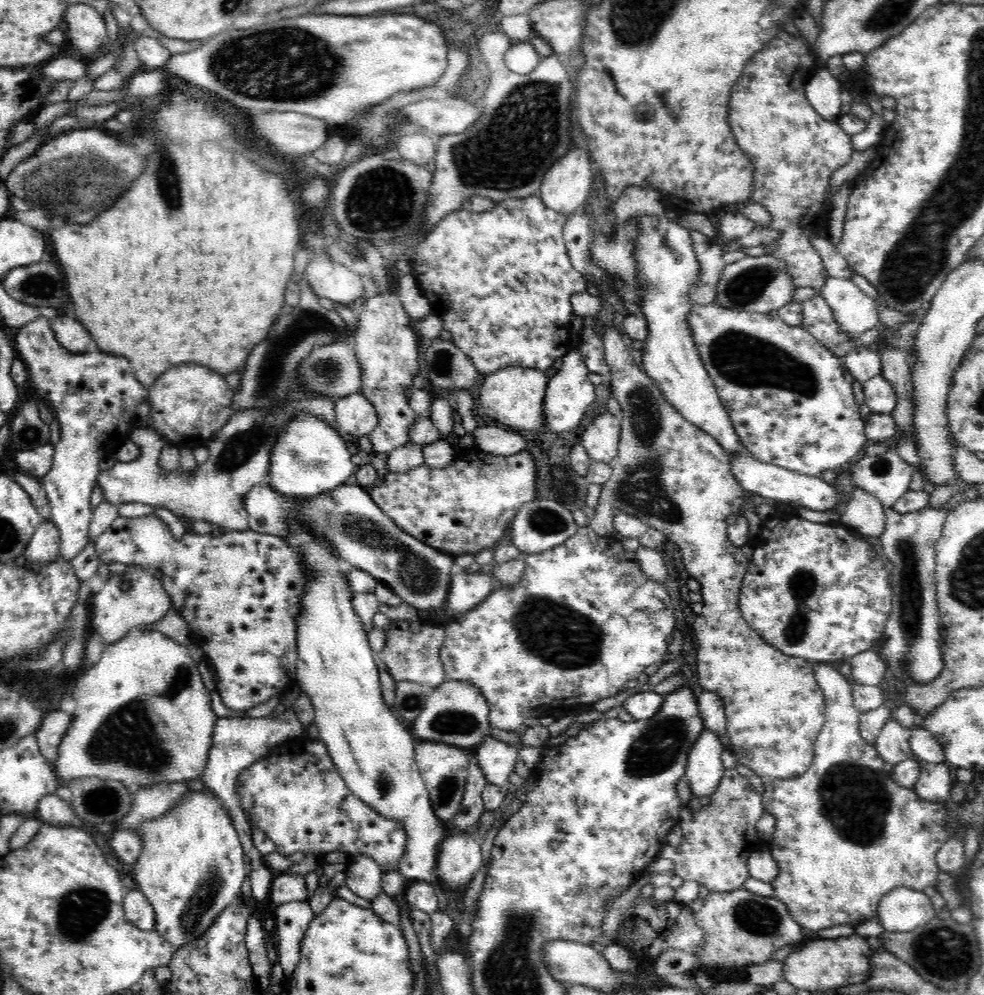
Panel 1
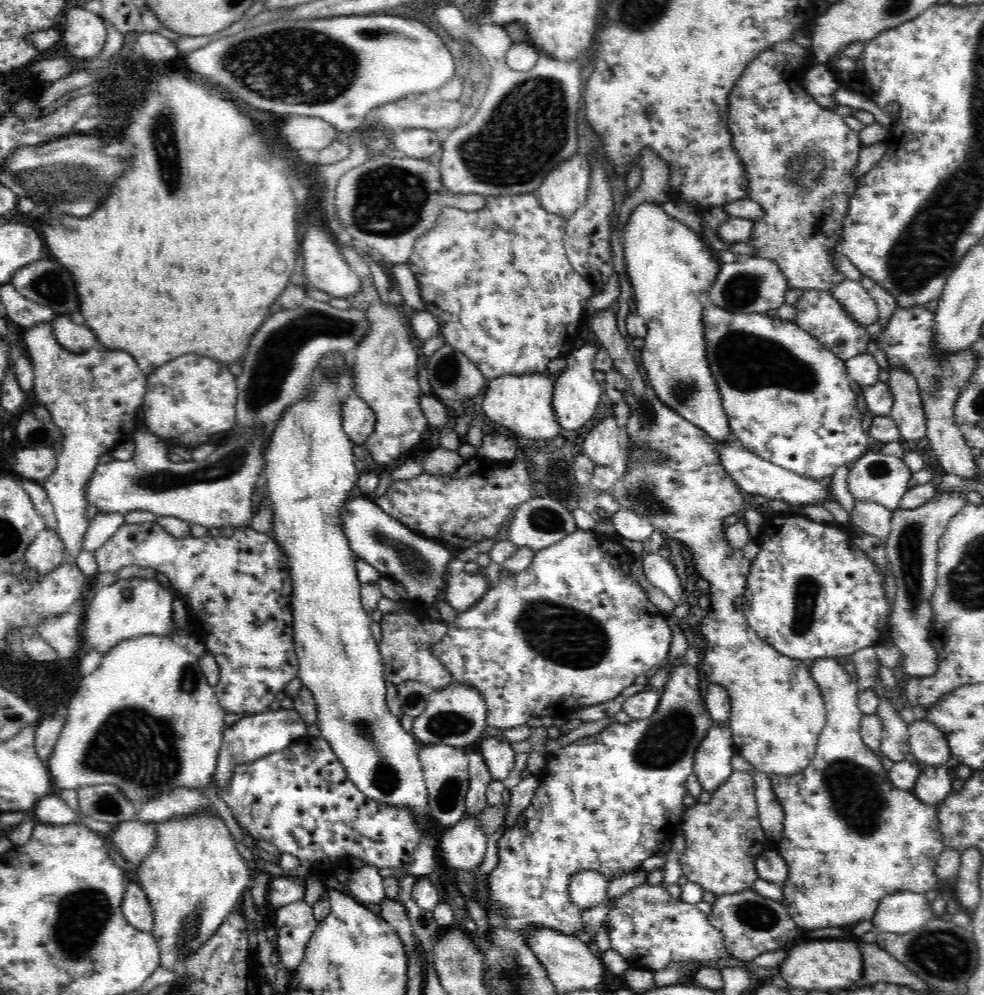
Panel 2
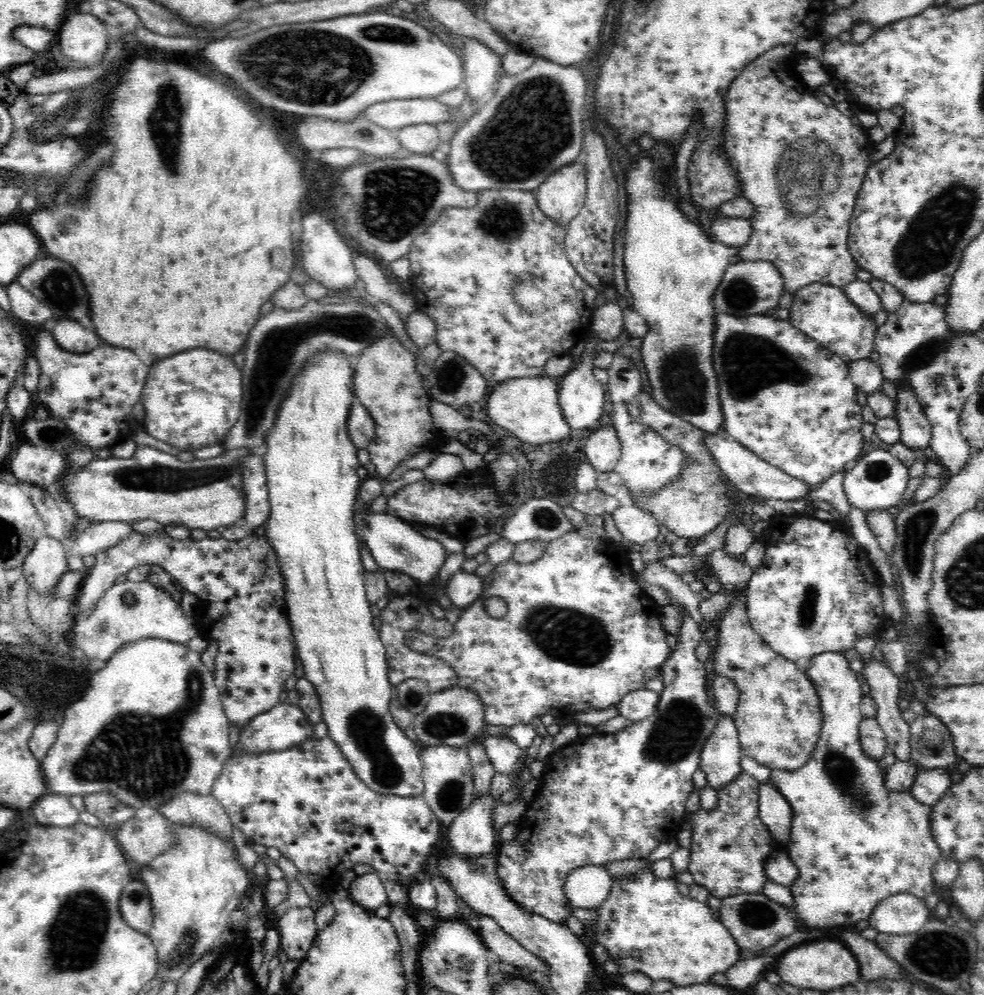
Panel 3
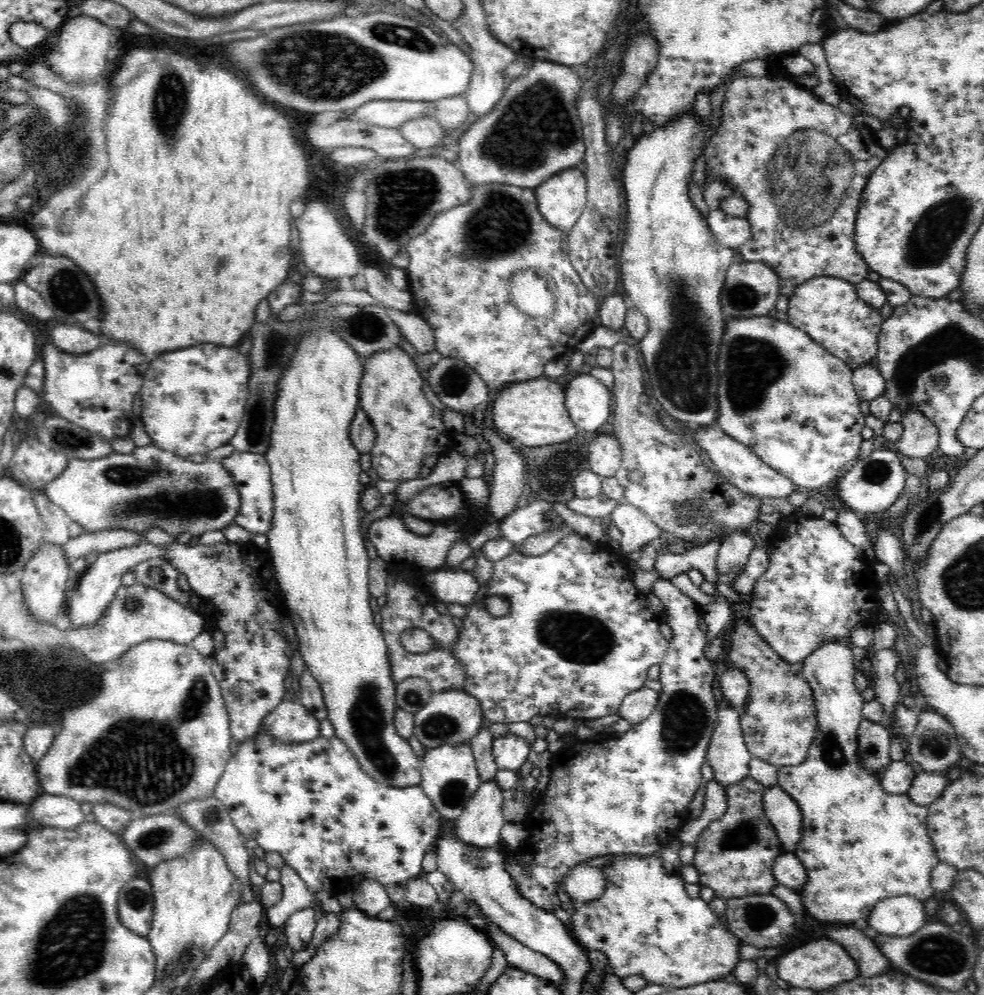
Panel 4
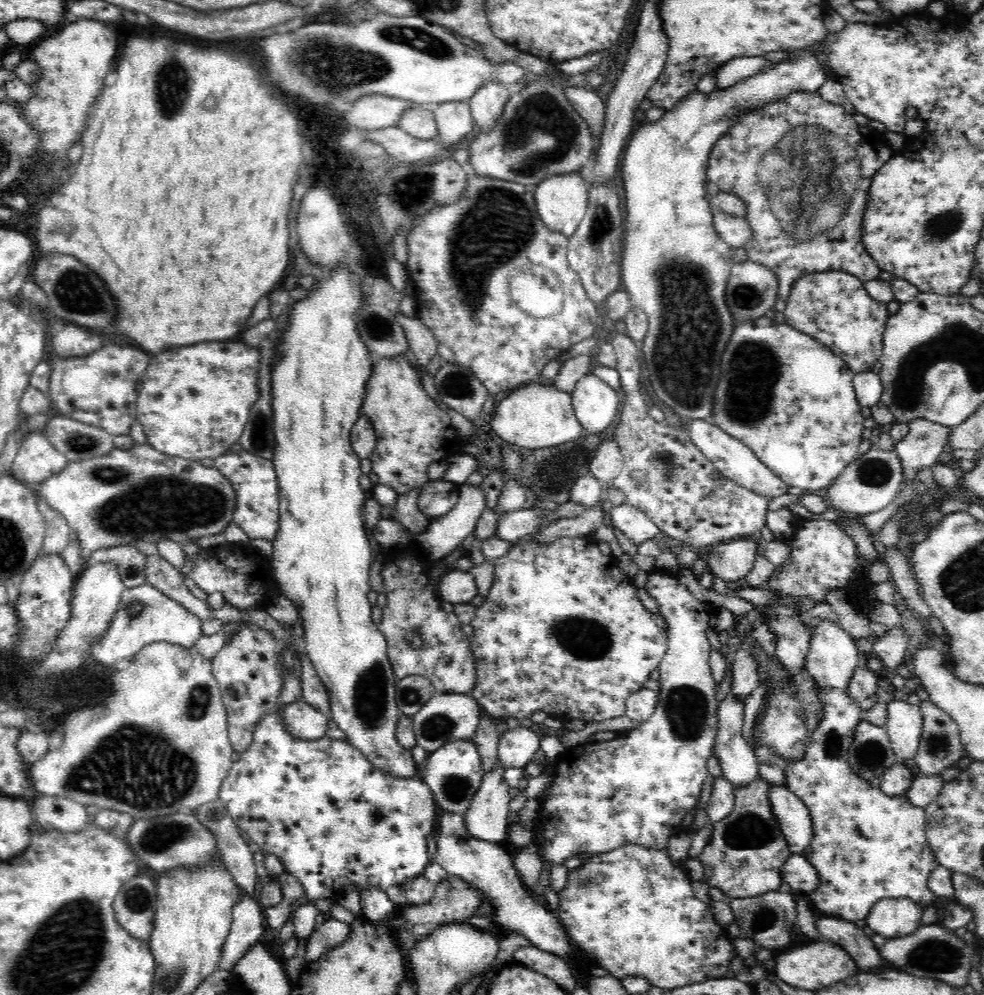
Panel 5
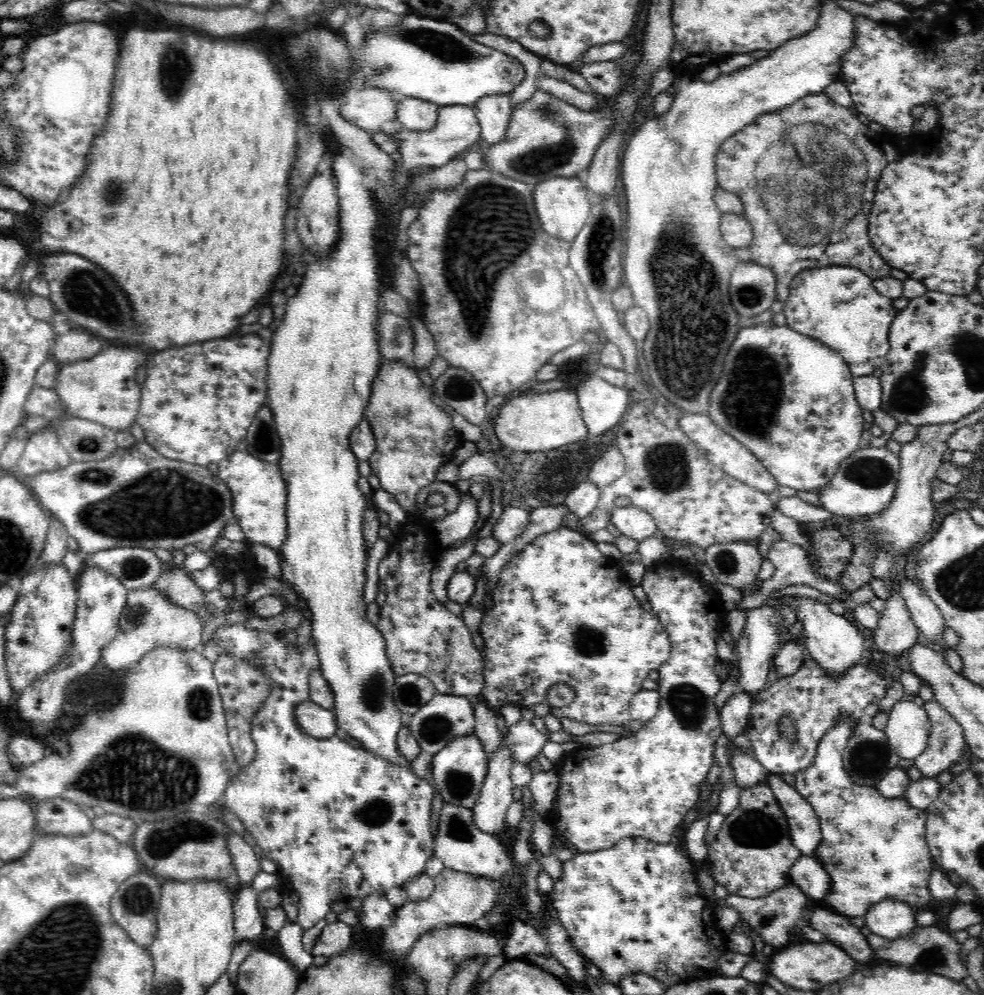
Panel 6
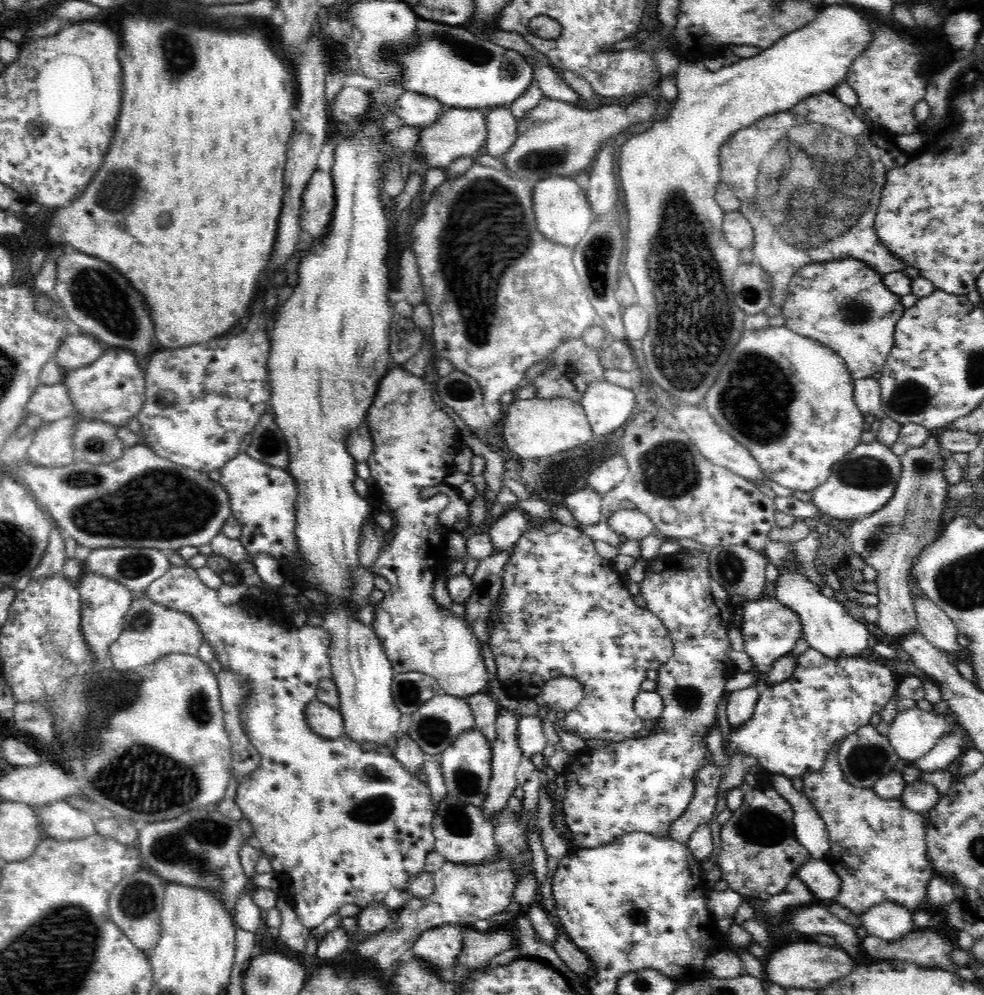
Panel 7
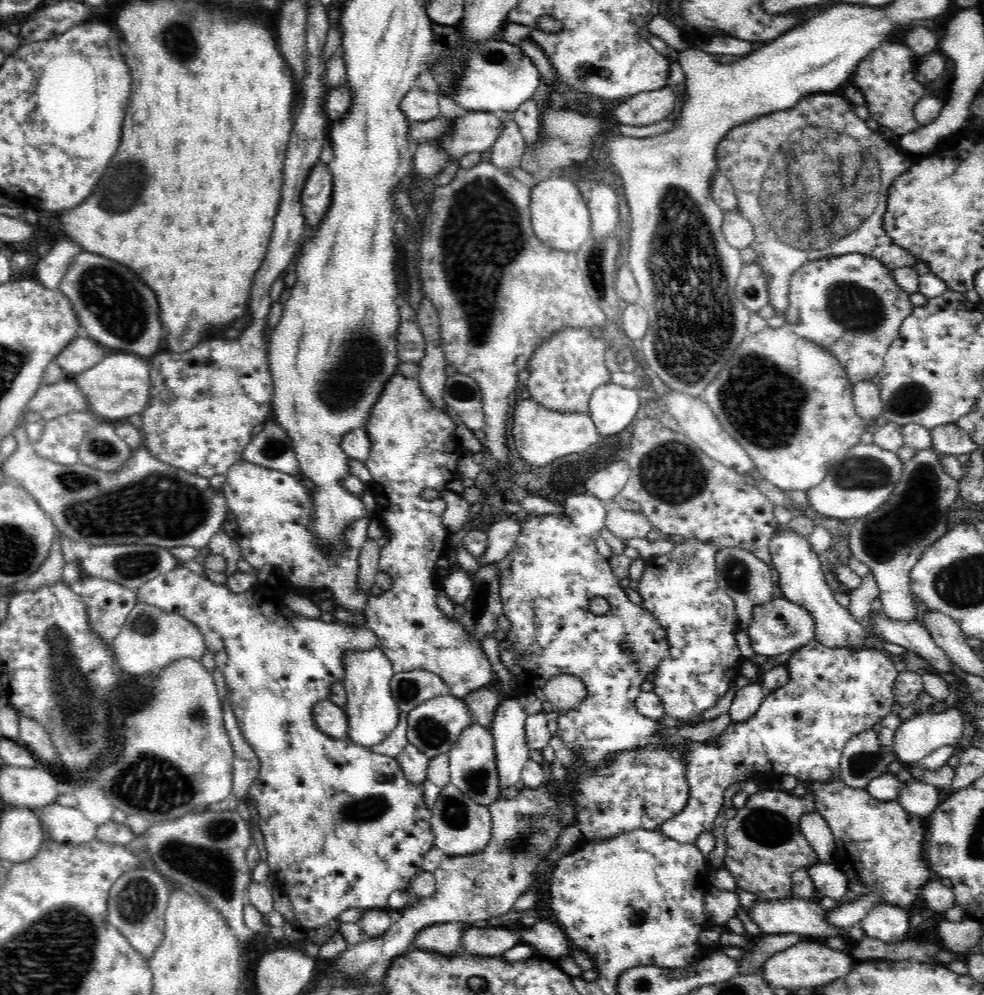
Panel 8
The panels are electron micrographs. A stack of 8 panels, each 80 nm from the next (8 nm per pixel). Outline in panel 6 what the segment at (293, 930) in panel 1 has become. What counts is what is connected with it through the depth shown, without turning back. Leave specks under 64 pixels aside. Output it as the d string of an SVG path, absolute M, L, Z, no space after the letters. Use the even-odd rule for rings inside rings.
M224 621L214 632L213 638L219 642L222 647L222 655L230 655L236 659L246 659L246 661L256 661L258 667L262 667L266 677L272 683L272 690L266 697L263 705L260 706L258 714L254 714L254 722L252 722L251 737L256 745L256 754L254 760L250 762L250 766L240 766L239 773L234 779L231 779L227 790L225 791L223 800L224 806L229 808L231 812L242 821L245 825L247 837L253 844L258 844L262 848L265 856L280 866L279 877L283 880L286 889L298 892L298 914L297 923L304 928L304 931L315 926L330 912L330 906L336 901L350 902L352 898L360 898L364 900L370 894L385 896L390 888L396 886L402 887L406 882L420 876L425 872L425 864L433 855L434 839L432 839L432 826L430 826L430 814L432 814L432 798L435 794L435 788L429 779L422 779L413 773L411 767L404 767L382 757L378 757L370 751L360 747L356 748L338 737L316 739L304 733L298 725L295 709L300 702L308 700L310 696L309 685L313 671L321 672L321 663L319 662L317 645L309 640L308 648L299 650L293 635L262 632L256 628L247 628L244 623L228 624Z

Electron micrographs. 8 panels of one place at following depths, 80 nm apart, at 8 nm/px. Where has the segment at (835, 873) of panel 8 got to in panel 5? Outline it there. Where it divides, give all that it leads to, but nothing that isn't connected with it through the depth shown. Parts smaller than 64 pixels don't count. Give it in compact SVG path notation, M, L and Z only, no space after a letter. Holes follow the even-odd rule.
M793 853L784 866L780 868L782 880L791 888L791 891L810 897L814 888L818 888L818 871L806 857Z

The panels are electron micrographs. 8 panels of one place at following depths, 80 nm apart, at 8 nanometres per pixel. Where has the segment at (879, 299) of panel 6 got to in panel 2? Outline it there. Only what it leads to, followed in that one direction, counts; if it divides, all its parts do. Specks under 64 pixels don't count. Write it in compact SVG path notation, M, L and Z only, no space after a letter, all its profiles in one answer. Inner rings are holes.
M805 289L802 298L794 305L796 307L795 323L826 348L834 351L834 354L843 361L871 351L874 347L873 340L868 335L866 326L849 318L843 307L835 300L835 296L830 294L832 291L829 290Z

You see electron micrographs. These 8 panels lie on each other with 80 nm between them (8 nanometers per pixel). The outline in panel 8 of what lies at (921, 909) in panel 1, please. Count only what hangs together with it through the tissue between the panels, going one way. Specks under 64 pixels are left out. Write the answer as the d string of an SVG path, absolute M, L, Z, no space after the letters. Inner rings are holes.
M890 903L874 906L861 924L866 937L876 938L884 944L904 940L911 928L907 908Z

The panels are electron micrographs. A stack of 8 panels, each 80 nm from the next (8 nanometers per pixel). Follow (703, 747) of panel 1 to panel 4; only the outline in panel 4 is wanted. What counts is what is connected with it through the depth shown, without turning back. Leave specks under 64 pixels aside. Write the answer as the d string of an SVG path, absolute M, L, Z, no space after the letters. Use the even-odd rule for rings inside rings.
M726 704L718 710L718 725L710 740L706 762L712 767L714 779L724 787L743 782L750 775L748 762L752 756L742 736L741 716Z

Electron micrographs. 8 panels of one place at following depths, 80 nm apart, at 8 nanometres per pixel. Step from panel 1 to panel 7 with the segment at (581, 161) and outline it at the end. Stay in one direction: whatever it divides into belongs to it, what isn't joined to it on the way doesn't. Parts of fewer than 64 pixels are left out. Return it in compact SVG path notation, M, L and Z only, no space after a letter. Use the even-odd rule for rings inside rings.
M555 176L533 185L533 210L538 231L552 243L576 249L593 222L586 192L574 178L568 177Z

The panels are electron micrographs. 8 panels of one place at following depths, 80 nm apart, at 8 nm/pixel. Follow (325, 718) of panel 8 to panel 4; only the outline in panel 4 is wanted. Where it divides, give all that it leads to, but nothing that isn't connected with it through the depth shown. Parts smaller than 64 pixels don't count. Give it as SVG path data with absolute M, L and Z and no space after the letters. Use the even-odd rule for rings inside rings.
M299 698L278 704L275 712L267 716L258 731L266 731L284 743L321 739L320 721L302 705Z

